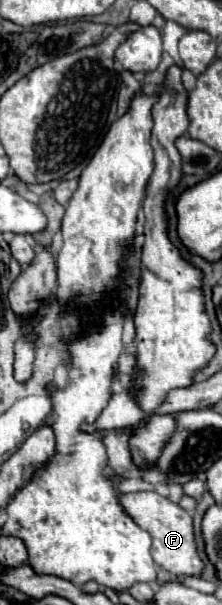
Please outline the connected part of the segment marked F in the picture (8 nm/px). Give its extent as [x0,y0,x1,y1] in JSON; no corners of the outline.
[120,491,204,575]

